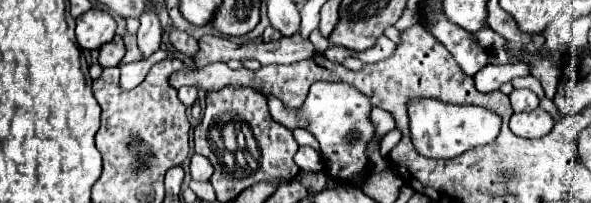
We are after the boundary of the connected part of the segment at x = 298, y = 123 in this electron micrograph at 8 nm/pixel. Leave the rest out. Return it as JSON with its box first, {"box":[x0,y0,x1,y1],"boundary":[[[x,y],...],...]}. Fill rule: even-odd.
{"box":[265,82,375,184],"boundary":[[[315,82],[310,90],[305,104],[301,110],[289,112],[283,102],[279,102],[273,94],[265,94],[269,104],[269,114],[275,122],[281,122],[285,128],[305,128],[315,136],[321,148],[321,158],[325,164],[325,172],[329,178],[337,180],[339,184],[351,184],[355,178],[365,178],[369,174],[369,158],[367,158],[367,146],[375,138],[375,126],[369,118],[371,114],[371,102],[369,98],[359,92],[355,86],[347,82]],[[349,132],[359,132],[359,140],[353,144],[345,142]]]}

